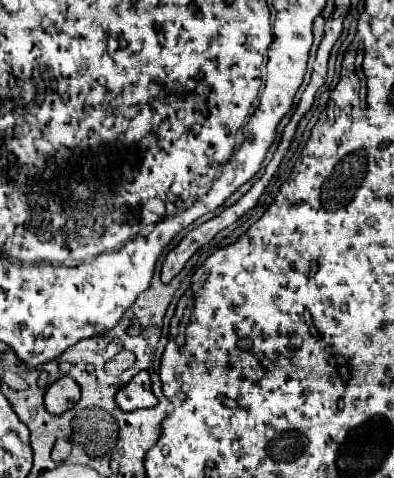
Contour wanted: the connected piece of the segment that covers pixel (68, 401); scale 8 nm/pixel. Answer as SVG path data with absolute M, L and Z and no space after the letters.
M60 377L52 383L44 395L46 411L52 415L62 415L64 411L72 409L80 399L80 389L70 377Z

